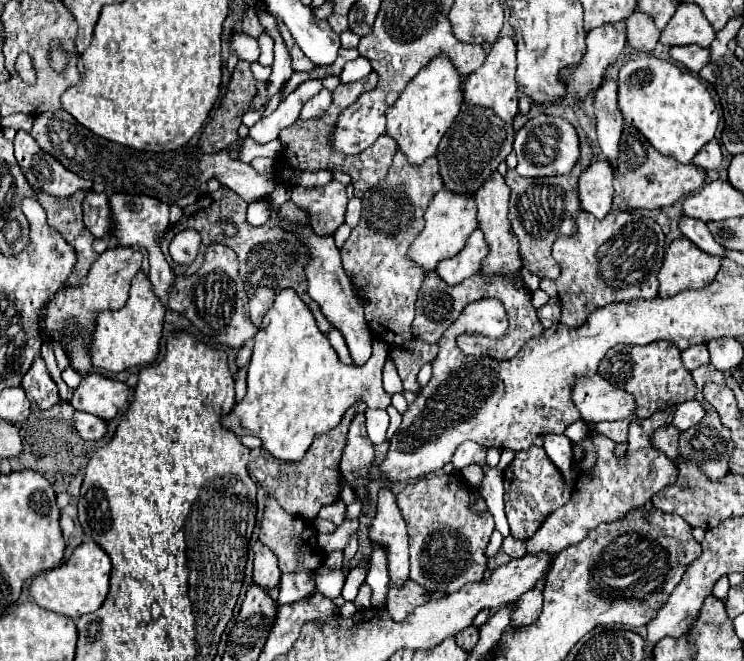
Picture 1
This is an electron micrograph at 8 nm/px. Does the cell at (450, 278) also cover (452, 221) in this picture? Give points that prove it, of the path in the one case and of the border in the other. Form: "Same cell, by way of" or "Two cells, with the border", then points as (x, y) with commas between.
Two cells, with the border (435, 271), (441, 261), (457, 255), (465, 247), (469, 235), (472, 235), (473, 231), (478, 230)

